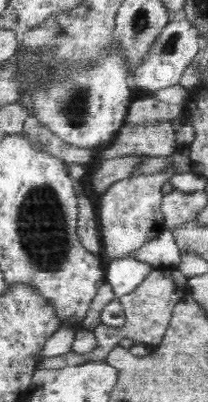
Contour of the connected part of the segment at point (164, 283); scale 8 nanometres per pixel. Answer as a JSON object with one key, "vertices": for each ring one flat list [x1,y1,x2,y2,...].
{"vertices":[[175,267,152,269,145,280,134,289,130,294,124,294,119,298,120,304,125,310,125,323,122,327,108,327,99,324,92,331,97,340,97,347,88,354,78,354,70,350,64,356,54,356,47,364,52,370,64,368,65,366,76,366,76,364,84,364,84,362,104,361,112,348,119,346,120,340,134,340,135,342,143,342,147,347,154,348,160,345,170,318,174,310,174,306,179,304,185,297,189,295,189,280,186,274,177,271]]}

